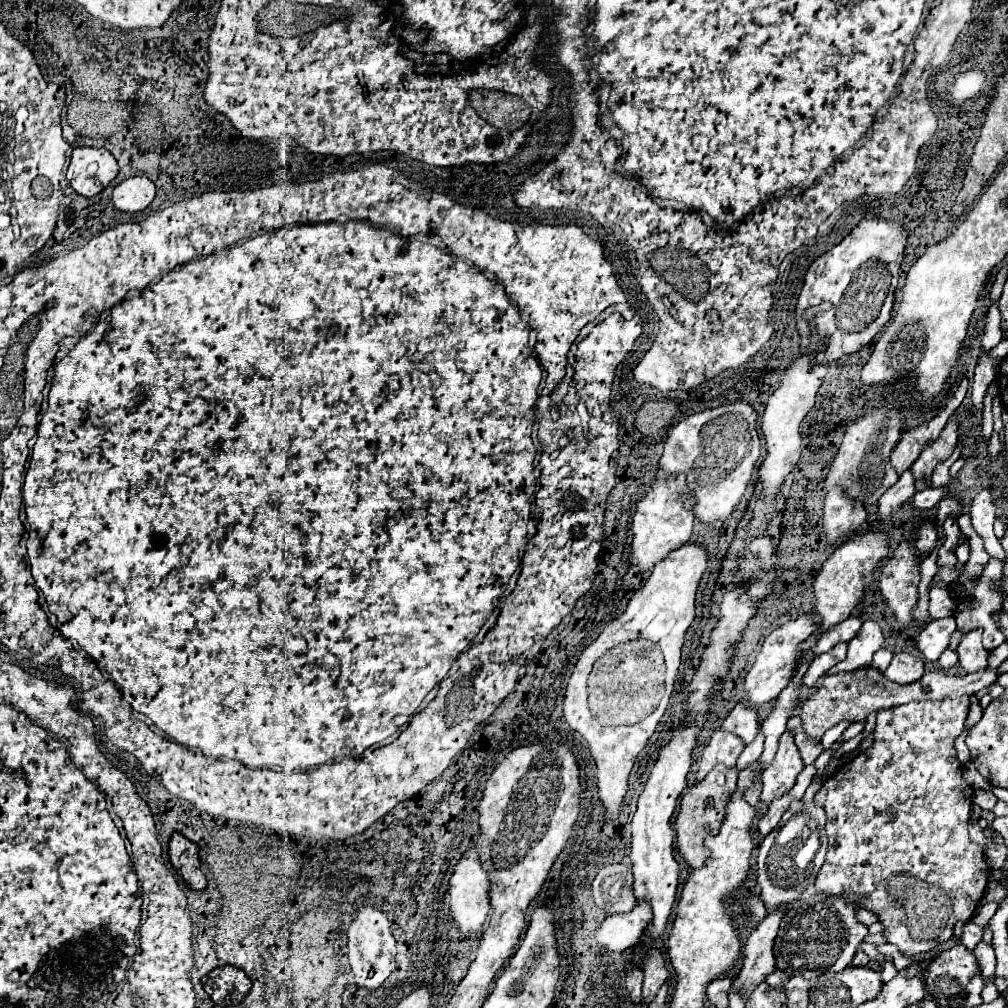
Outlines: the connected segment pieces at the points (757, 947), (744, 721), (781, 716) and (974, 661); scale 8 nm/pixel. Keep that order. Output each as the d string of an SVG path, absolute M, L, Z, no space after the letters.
M779 908L779 912L769 912L769 916L749 934L745 948L743 948L743 966L733 984L743 988L743 998L749 998L749 992L755 984L761 984L767 974L775 970L775 956L773 956L773 940L777 936L781 918L787 908Z
M739 702L731 714L723 720L721 724L723 730L737 734L745 744L751 744L757 730L759 730L759 718L757 718L757 710L751 708L747 702Z
M803 662L797 668L797 674L791 678L789 686L779 694L773 712L769 714L769 718L763 720L763 728L761 730L765 732L765 750L763 750L761 758L759 758L759 764L757 764L759 768L765 768L771 762L771 758L775 756L775 752L777 752L779 736L785 732L785 724L787 724L787 720L789 720L789 716L793 712L793 706L797 702L799 688L801 688L801 678L807 672L807 668L809 668L807 662Z
M973 630L973 632L963 634L955 652L957 652L959 664L965 672L975 672L975 670L987 668L989 652L981 644L981 630Z

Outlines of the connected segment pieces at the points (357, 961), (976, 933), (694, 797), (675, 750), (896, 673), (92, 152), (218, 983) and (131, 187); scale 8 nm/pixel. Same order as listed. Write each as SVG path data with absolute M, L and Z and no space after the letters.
M361 906L357 910L355 920L347 930L347 948L355 982L367 990L377 990L395 968L395 938L391 934L391 924L387 916L373 906Z
M967 922L965 928L963 928L961 944L963 944L967 950L975 950L975 946L981 942L981 936L983 936L983 928L977 926L975 922Z
M717 764L705 780L697 782L683 798L681 798L681 810L675 820L677 828L677 840L679 840L679 850L685 862L691 868L701 868L709 856L709 850L703 846L703 840L707 836L717 836L719 828L725 820L725 806L731 798L731 794L737 788L737 768L723 768L723 764Z
M699 714L695 728L681 726L673 732L673 740L661 750L661 754L659 754L659 758L653 766L653 772L651 772L645 788L643 788L643 794L639 796L637 812L635 812L633 822L631 822L633 836L631 836L631 854L629 854L629 858L633 862L635 898L649 902L651 908L653 908L653 922L641 938L643 944L649 944L653 938L663 934L669 912L671 912L671 906L677 898L679 864L673 856L675 830L671 826L671 818L673 818L673 812L677 808L677 798L685 790L685 776L691 768L691 752L697 744L697 734L703 728L703 722L705 722L705 716Z
M899 652L893 656L889 668L883 672L891 682L897 684L911 684L915 680L919 680L925 674L925 664L921 658Z
M75 148L67 170L67 180L77 194L93 198L115 180L117 172L119 172L117 160L111 156L109 150Z
M233 966L215 968L201 982L203 990L219 1006L239 1004L251 990L251 980L247 978L247 974Z
M133 176L115 186L113 206L121 212L145 210L155 198L155 184L147 176Z

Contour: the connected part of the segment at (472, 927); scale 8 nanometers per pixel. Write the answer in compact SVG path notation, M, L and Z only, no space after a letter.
M471 846L467 852L461 856L461 860L455 866L455 872L449 880L449 906L451 906L451 916L459 924L461 934L471 934L471 932L483 932L483 924L489 914L489 888L491 880L487 872L481 868L477 848Z

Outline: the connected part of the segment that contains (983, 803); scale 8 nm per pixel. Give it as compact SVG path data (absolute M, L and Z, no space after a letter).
M976 790L973 796L973 803L981 807L983 810L992 810L997 802L993 792L983 792Z

